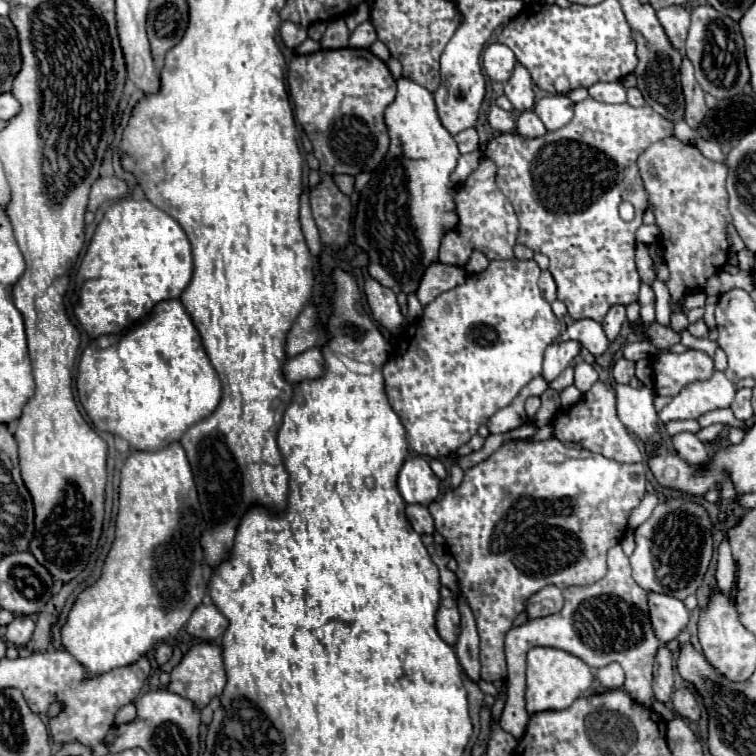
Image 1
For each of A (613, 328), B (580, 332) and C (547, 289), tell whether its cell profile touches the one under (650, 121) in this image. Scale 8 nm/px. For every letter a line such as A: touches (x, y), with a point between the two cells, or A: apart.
A: touches (610, 308)
B: touches (586, 318)
C: touches (554, 282)

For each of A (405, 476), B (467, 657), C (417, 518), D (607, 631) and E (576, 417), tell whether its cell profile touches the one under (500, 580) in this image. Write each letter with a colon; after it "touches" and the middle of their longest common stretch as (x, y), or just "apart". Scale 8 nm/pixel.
A: touches (435, 498)
B: touches (479, 647)
C: touches (432, 518)
D: touches (599, 578)
E: touches (611, 458)

